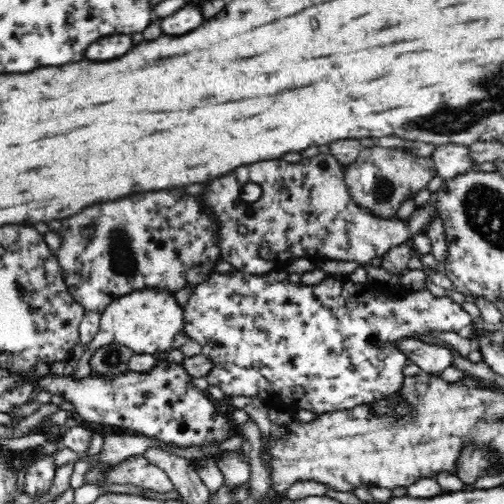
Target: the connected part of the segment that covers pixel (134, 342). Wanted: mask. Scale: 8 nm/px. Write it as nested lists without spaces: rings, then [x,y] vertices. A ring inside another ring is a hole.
[[[146,289],[134,291],[118,297],[111,302],[101,314],[99,331],[89,343],[86,353],[80,358],[80,368],[74,372],[74,377],[82,379],[94,375],[89,361],[92,353],[112,343],[122,344],[134,354],[150,354],[164,352],[171,348],[174,337],[183,332],[184,317],[182,307],[176,303],[174,293]]]

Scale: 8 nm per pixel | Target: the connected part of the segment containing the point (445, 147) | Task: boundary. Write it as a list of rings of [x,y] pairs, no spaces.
[[[443,144],[437,146],[431,155],[437,174],[444,179],[454,178],[459,174],[472,171],[477,165],[471,159],[469,147],[459,144]]]

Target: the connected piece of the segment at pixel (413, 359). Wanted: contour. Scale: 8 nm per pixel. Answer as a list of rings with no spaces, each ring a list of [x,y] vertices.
[[[414,337],[401,339],[393,346],[401,350],[410,363],[417,365],[422,372],[437,375],[452,367],[453,356],[448,348],[424,344]]]

